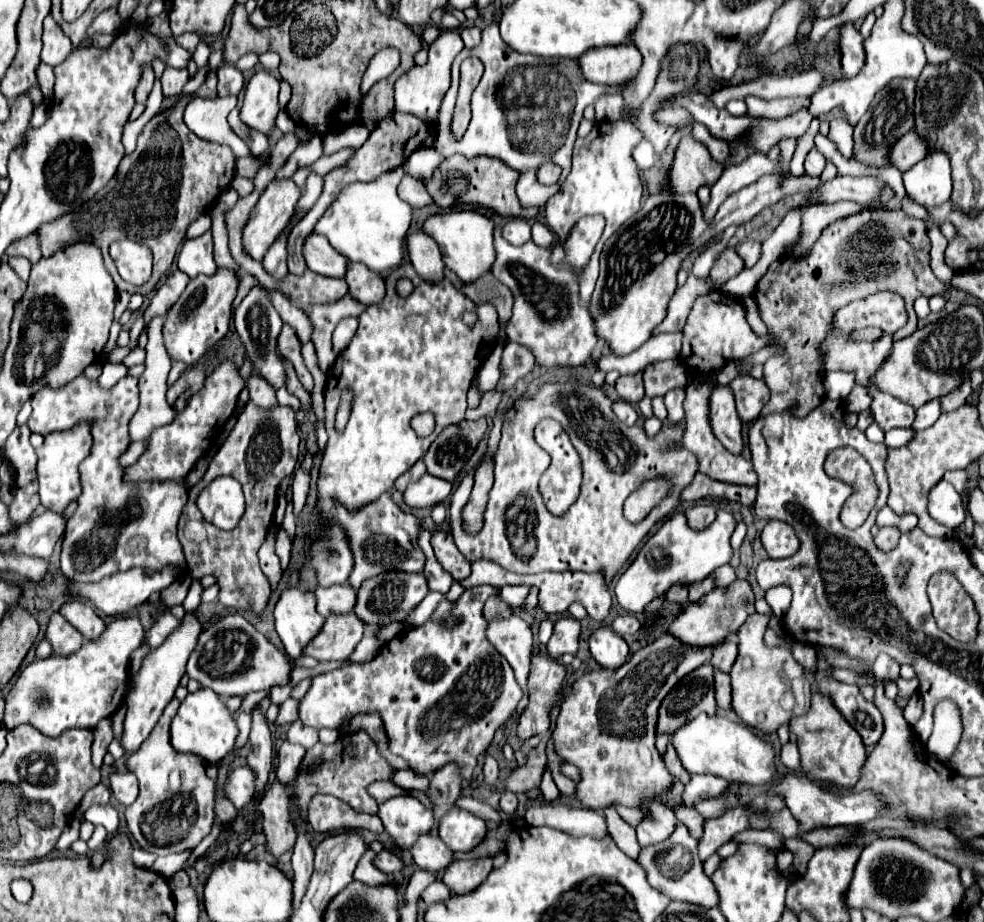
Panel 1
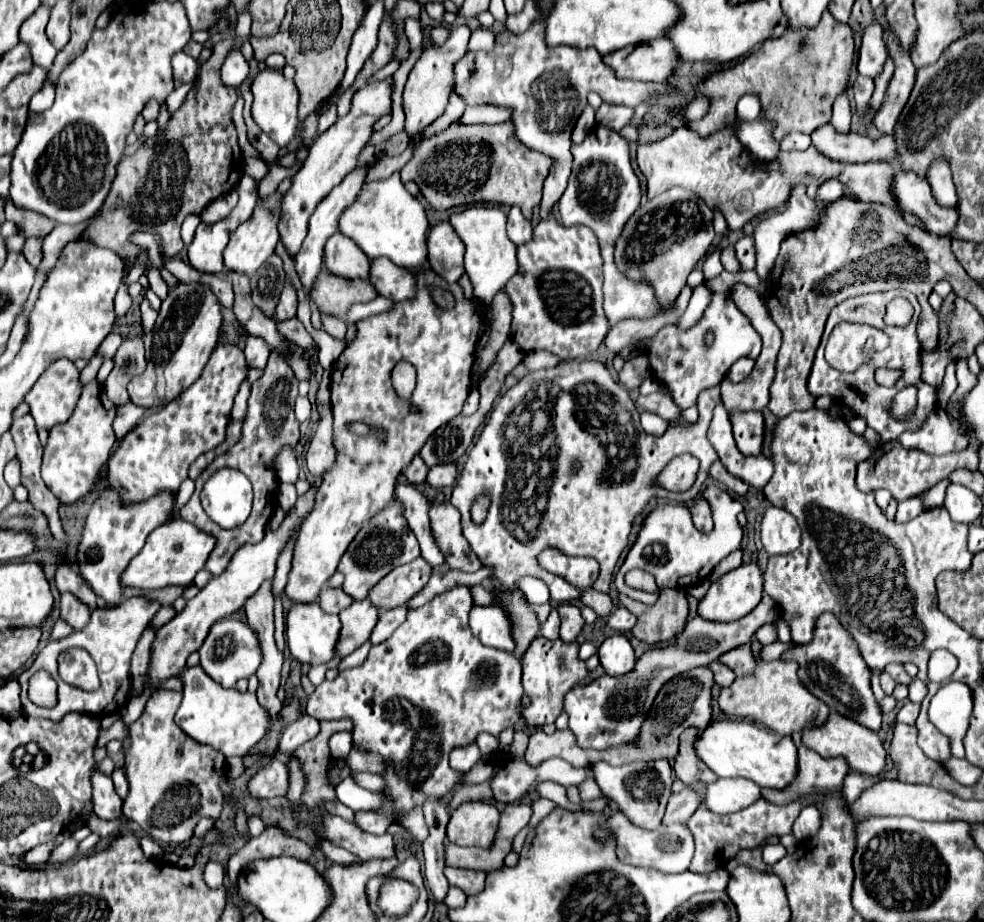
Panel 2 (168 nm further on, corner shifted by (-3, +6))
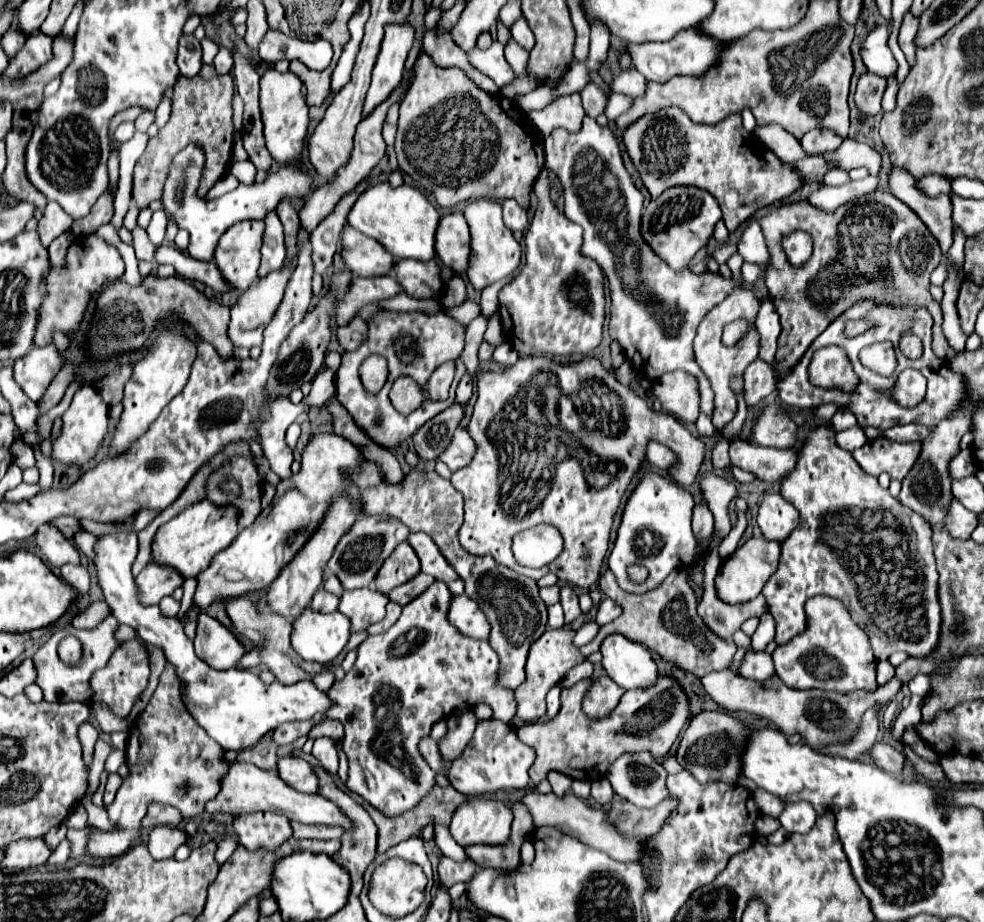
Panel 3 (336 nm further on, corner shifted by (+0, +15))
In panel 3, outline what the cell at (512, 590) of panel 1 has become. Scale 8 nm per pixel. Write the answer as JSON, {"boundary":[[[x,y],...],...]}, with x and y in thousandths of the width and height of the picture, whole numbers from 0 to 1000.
{"boundary":[[[418,578],[414,589],[422,595],[426,608],[428,608],[428,619],[430,621],[440,624],[444,630],[452,632],[458,639],[460,645],[468,645],[471,643],[468,628],[464,626],[460,615],[456,615],[456,611],[448,604],[444,591],[440,589],[440,585],[434,578]]]}

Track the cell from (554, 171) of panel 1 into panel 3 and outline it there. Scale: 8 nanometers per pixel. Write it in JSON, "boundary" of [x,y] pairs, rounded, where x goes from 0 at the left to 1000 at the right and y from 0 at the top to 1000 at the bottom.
{"boundary":[[[434,57],[426,62],[422,75],[422,88],[405,114],[401,157],[408,185],[434,209],[440,209],[448,225],[462,225],[464,220],[483,216],[509,218],[517,214],[536,225],[542,198],[554,179],[552,149],[542,140],[536,125],[509,103],[497,103],[487,97],[466,73],[450,75],[442,70]]]}

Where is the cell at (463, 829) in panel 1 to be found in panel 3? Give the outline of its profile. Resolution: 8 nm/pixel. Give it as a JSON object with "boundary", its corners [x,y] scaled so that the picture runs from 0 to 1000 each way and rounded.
{"boundary":[[[483,864],[473,869],[464,882],[460,884],[458,890],[458,906],[460,910],[468,916],[468,919],[477,919],[477,916],[511,916],[517,912],[519,906],[519,893],[521,893],[521,880],[517,875],[513,875],[509,869],[499,869],[499,867],[491,867],[491,864]]]}

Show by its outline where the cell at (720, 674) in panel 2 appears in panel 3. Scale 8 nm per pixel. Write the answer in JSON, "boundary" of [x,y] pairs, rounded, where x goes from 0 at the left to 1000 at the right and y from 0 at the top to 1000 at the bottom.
{"boundary":[[[617,617],[609,626],[609,639],[617,648],[621,648],[625,654],[629,654],[633,658],[633,665],[631,665],[631,669],[627,669],[627,674],[621,674],[615,680],[611,680],[607,691],[599,700],[590,702],[590,708],[595,713],[609,706],[611,695],[617,689],[629,687],[629,689],[637,691],[639,695],[645,695],[645,697],[658,702],[660,706],[670,708],[672,715],[688,721],[696,730],[704,730],[708,734],[716,734],[723,728],[739,726],[741,719],[745,717],[745,708],[749,706],[749,700],[745,695],[737,695],[737,693],[729,691],[708,667],[708,648],[700,634],[700,624],[696,617],[686,617],[670,637],[666,637],[653,645],[635,643],[627,634],[625,624]]]}

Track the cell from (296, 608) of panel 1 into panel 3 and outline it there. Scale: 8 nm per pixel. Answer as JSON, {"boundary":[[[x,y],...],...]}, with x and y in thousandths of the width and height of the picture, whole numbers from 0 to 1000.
{"boundary":[[[314,658],[298,674],[298,704],[312,717],[334,719],[353,700],[357,689],[355,671],[340,663],[334,667],[318,665]]]}

